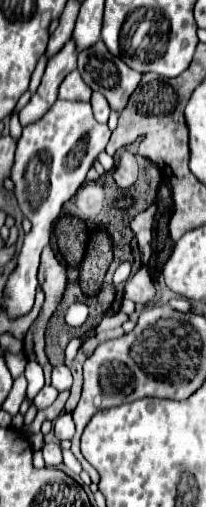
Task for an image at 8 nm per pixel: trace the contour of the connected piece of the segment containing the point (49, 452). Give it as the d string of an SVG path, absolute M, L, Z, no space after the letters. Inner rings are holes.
M47 442L43 446L43 460L45 460L45 466L59 466L63 462L63 456L61 456L61 448L59 444L55 442Z

